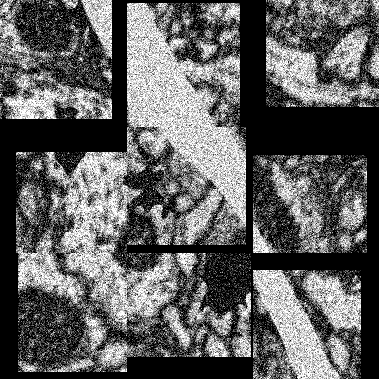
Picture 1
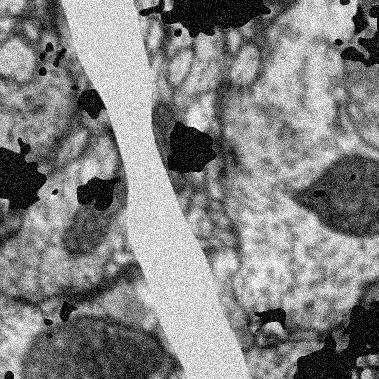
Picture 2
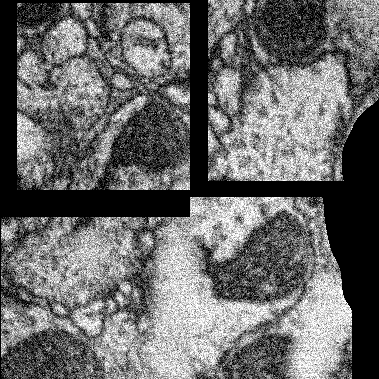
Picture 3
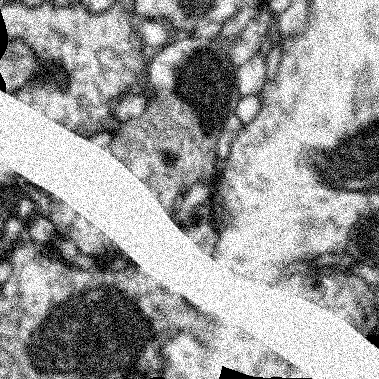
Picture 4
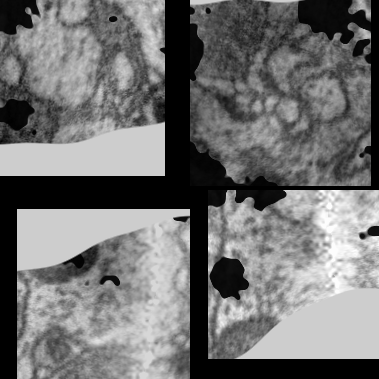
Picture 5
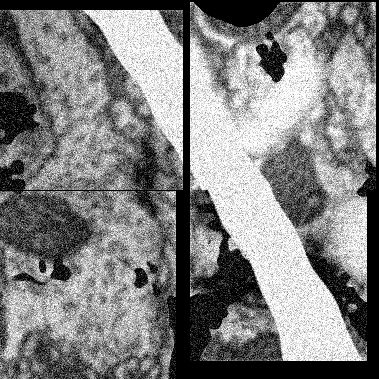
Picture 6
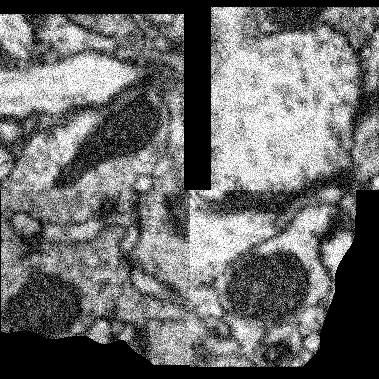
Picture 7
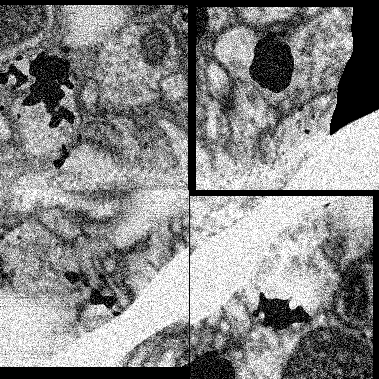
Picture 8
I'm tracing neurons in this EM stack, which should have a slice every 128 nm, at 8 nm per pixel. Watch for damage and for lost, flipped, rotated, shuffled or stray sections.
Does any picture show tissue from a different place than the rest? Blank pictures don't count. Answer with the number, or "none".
none

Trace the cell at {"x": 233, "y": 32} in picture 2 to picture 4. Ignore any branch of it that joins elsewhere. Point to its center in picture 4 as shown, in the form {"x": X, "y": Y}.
{"x": 282, "y": 1}

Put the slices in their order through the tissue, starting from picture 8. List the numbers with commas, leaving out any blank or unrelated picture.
8, 5, 6, 2, 4, 3, 7, 1

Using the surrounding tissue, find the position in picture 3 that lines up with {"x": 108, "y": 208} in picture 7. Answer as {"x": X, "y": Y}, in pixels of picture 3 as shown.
{"x": 108, "y": 293}

